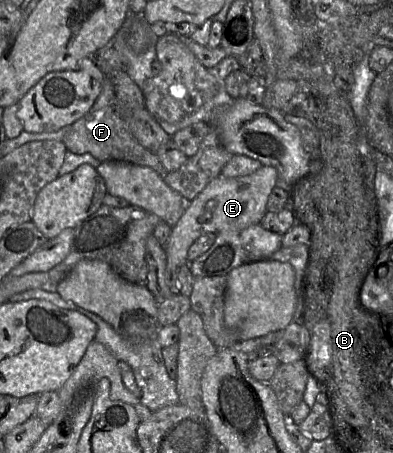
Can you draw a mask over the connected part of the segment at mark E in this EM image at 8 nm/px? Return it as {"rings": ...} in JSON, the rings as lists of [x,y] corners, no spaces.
{"rings":[[[261,166],[252,174],[223,178],[214,178],[189,202],[183,215],[174,226],[164,245],[167,264],[180,267],[189,263],[187,254],[192,243],[206,233],[217,234],[224,230],[242,230],[253,224],[260,224],[266,211],[267,199],[276,186],[278,172],[274,167]]]}

